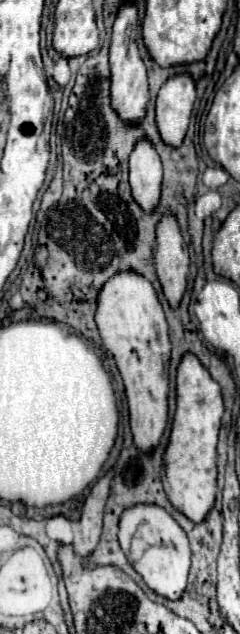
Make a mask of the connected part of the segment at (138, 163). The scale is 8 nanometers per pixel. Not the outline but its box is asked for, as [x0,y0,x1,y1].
[130,139,162,211]

